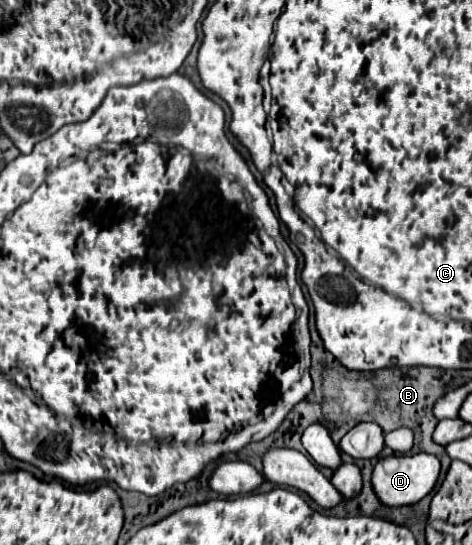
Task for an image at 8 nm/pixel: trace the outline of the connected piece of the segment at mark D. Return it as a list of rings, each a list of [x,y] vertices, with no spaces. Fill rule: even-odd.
[[[415,454],[415,456],[389,456],[389,458],[379,458],[379,462],[373,468],[371,484],[373,492],[385,506],[409,506],[419,502],[423,496],[427,496],[437,478],[439,478],[441,464],[437,456],[433,454]]]

